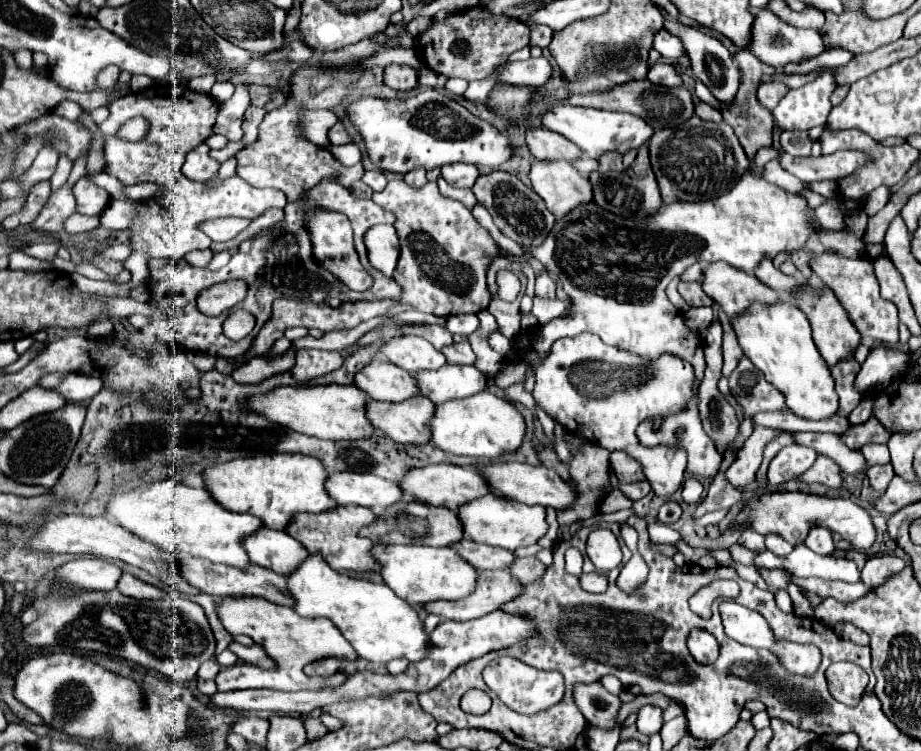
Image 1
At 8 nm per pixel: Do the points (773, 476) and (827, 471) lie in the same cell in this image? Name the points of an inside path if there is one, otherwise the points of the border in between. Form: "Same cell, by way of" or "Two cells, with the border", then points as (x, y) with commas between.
Two cells, with the border (795, 479), (796, 476), (799, 476), (800, 474), (806, 472), (806, 470), (809, 470), (814, 465), (814, 462), (818, 459), (819, 455)

